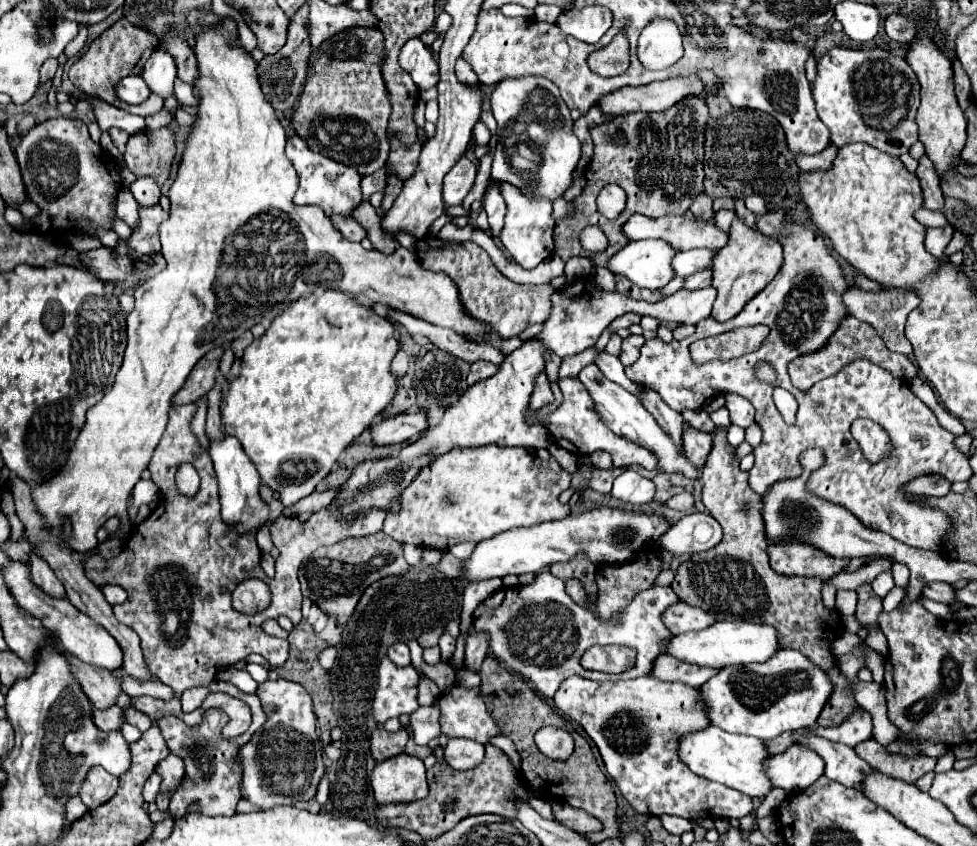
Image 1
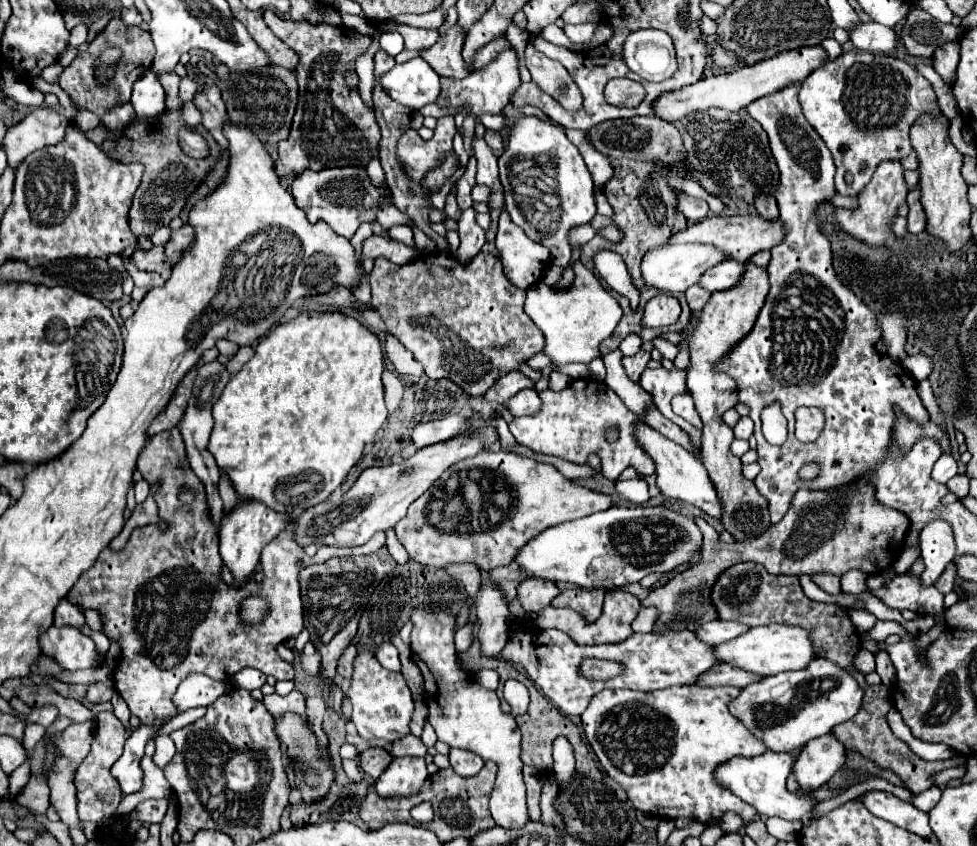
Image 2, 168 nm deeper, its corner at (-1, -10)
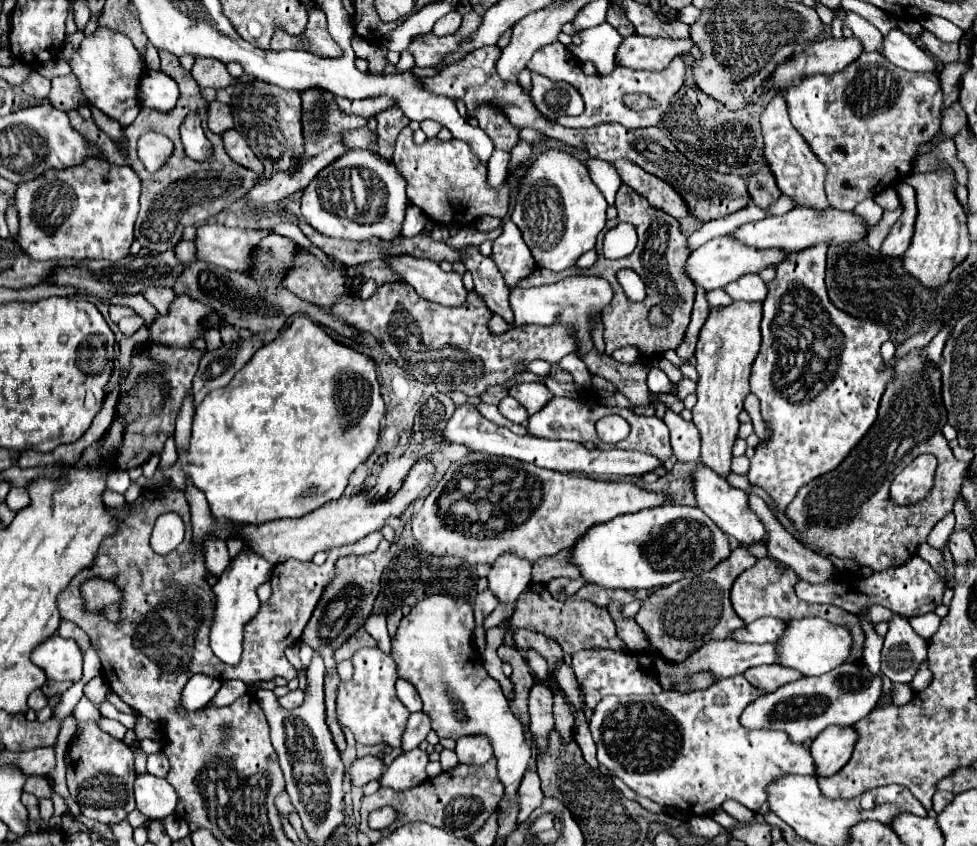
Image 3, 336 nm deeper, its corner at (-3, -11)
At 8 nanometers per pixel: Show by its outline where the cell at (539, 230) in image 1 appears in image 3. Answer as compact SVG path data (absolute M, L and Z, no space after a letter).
M509 218L503 222L503 234L493 242L491 258L509 288L515 288L519 280L535 270L535 260L531 260L531 252L523 242L519 228Z

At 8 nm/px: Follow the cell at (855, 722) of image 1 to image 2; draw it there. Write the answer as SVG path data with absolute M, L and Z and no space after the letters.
M797 747L793 751L787 753L773 753L773 751L765 751L757 757L743 757L743 755L735 755L729 761L719 763L713 769L713 779L727 791L731 791L735 797L743 799L745 803L749 803L751 807L757 809L757 813L767 815L767 817L783 817L783 819L799 819L805 823L811 821L811 809L813 809L813 801L809 797L809 791L797 791L797 793L789 793L785 787L785 781L791 773L791 767L799 755L803 747Z

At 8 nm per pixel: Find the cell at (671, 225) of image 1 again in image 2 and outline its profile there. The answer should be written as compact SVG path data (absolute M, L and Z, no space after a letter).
M715 215L709 219L703 219L699 223L693 223L689 227L685 227L685 231L675 233L669 243L703 243L703 245L713 245L715 249L723 251L729 259L737 261L737 263L745 263L751 255L755 255L757 251L763 249L771 249L773 245L781 243L781 235L783 235L783 223L777 219L775 223L769 223L765 219L761 219L761 215Z

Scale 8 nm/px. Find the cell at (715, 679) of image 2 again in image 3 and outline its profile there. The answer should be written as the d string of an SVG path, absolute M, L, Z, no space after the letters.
M755 666L755 668L749 668L745 672L745 676L747 676L747 680L751 680L751 684L755 684L767 692L773 692L773 690L781 688L783 684L803 678L797 670L785 668L785 666Z

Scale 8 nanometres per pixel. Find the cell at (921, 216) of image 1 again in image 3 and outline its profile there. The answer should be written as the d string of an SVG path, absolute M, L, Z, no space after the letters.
M891 187L883 190L883 192L874 196L873 199L883 210L895 210L900 205L896 190Z

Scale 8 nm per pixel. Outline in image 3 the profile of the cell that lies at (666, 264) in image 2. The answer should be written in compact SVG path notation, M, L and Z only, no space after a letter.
M719 236L705 242L695 252L691 252L687 260L687 274L691 274L695 286L703 286L705 290L715 290L715 288L725 288L729 282L735 282L745 274L759 274L767 266L779 266L787 258L789 252L781 248L753 248L735 240L733 236Z

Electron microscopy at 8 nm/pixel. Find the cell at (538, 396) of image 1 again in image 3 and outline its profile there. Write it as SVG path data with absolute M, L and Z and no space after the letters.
M505 396L501 402L499 402L499 412L507 418L507 420L511 420L513 424L521 424L521 422L525 422L529 416L527 416L527 410L515 400L515 398L511 398L511 396Z

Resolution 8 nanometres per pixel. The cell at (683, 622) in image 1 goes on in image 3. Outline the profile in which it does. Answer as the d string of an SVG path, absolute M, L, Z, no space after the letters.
M759 618L751 624L747 624L745 628L741 628L739 632L735 632L733 640L739 642L753 642L753 644L765 644L765 642L777 642L779 636L783 636L783 632L787 630L789 622L779 620L779 618Z

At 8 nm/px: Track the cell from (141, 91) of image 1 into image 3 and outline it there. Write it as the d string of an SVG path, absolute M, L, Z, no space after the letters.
M147 70L139 86L139 98L141 106L155 108L159 112L169 112L177 104L179 88L177 82L161 70Z

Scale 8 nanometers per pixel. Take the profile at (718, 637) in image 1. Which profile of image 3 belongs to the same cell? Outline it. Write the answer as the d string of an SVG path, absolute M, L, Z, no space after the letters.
M803 618L789 622L787 632L777 642L781 666L791 666L803 676L821 676L845 664L851 654L851 632L823 618Z

